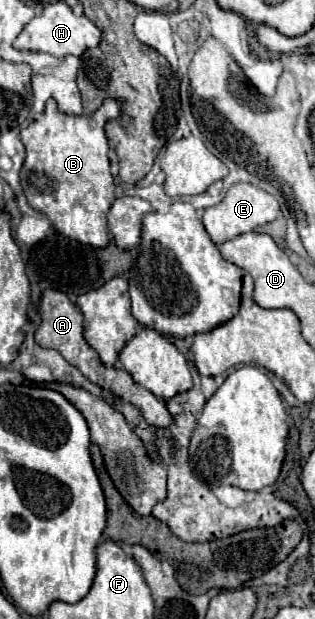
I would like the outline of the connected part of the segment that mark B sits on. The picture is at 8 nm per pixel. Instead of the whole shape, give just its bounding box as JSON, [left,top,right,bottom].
[19,100,117,248]

